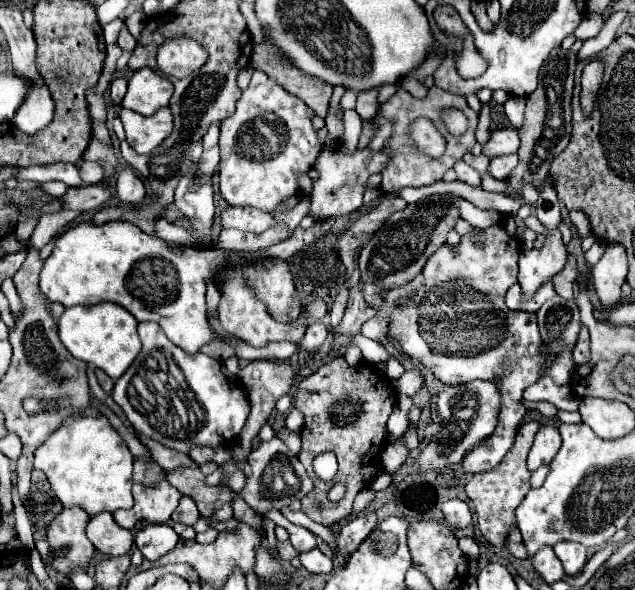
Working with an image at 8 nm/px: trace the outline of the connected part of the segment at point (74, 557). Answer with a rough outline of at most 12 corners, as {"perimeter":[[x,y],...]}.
{"perimeter":[[65,508],[49,526],[53,566],[87,566],[89,514]]}

